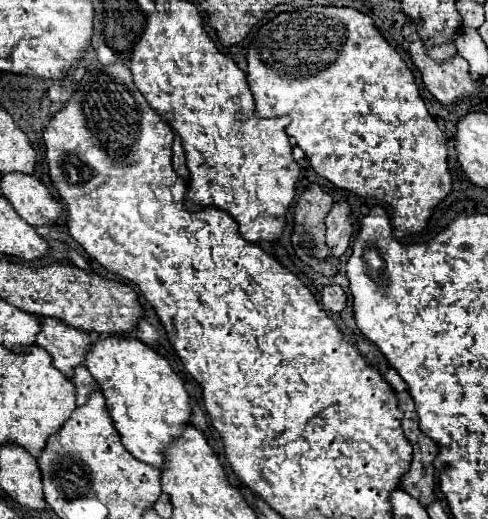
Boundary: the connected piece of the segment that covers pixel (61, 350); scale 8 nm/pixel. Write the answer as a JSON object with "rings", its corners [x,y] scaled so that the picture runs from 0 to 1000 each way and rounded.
{"rings":[[[117,613],[80,617],[84,640],[76,644],[76,663],[105,682],[109,705],[125,713],[137,728],[145,728],[150,709],[174,697],[174,682],[186,663],[186,644],[162,632],[145,632]]]}

